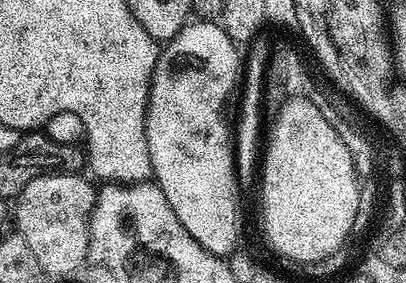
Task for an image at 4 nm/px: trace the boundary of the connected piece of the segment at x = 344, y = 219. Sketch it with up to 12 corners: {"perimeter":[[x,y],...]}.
{"perimeter":[[285,99],[262,152],[280,256],[335,257],[361,215],[333,121]]}

